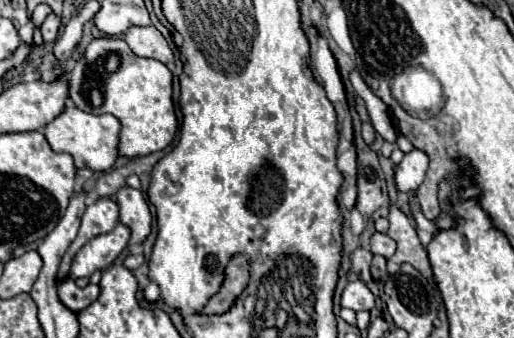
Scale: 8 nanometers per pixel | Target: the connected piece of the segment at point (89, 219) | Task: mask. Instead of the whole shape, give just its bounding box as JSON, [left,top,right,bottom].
[57,199,119,281]

